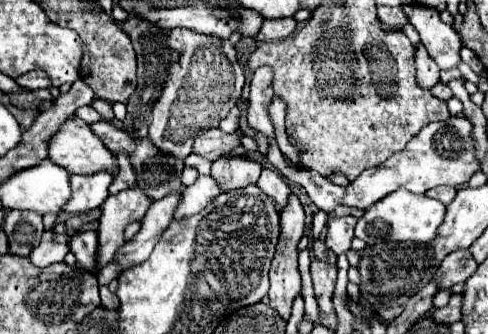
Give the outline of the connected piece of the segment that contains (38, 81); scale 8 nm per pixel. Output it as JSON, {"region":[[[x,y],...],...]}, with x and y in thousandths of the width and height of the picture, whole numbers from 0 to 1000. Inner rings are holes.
{"region":[[[68,210],[61,213],[61,219],[53,219],[53,225],[45,225],[45,231],[37,231],[33,249],[37,249],[41,260],[66,266],[66,272],[70,272],[70,266],[98,266],[98,260],[107,260],[102,231],[84,210]]]}

